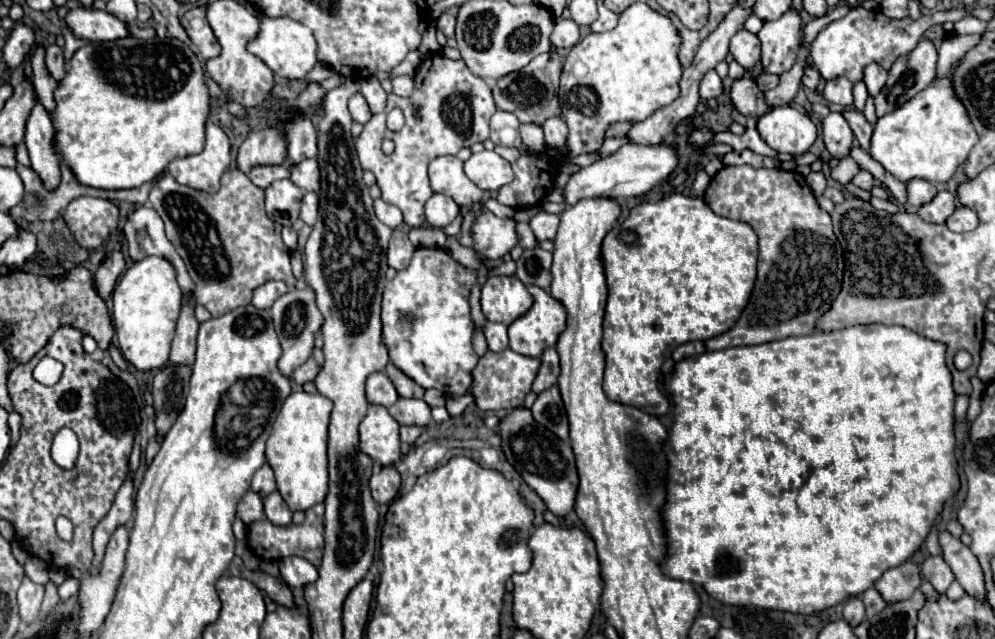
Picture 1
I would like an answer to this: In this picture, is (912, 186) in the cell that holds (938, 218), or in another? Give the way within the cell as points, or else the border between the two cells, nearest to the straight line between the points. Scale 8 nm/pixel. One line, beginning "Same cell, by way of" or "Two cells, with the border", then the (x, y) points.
Two cells, with the border (918, 208), (931, 202), (940, 191), (940, 188)

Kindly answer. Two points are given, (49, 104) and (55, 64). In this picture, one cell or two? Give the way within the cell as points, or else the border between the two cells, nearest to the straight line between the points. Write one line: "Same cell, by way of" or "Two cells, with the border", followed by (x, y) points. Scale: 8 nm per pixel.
Two cells, with the border (45, 48), (46, 68), (48, 69), (50, 76), (52, 76), (52, 78), (54, 78), (54, 80), (56, 80), (56, 82), (59, 83)

